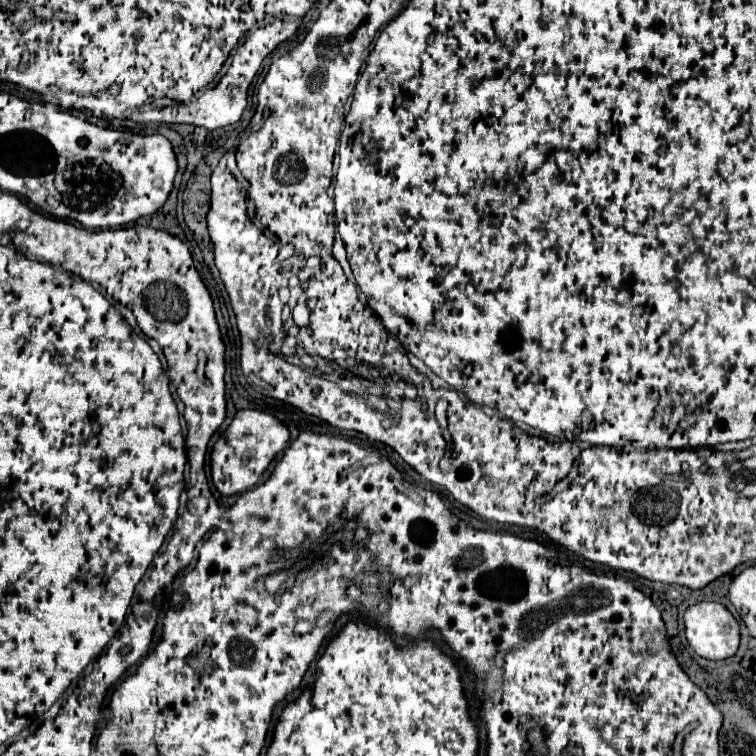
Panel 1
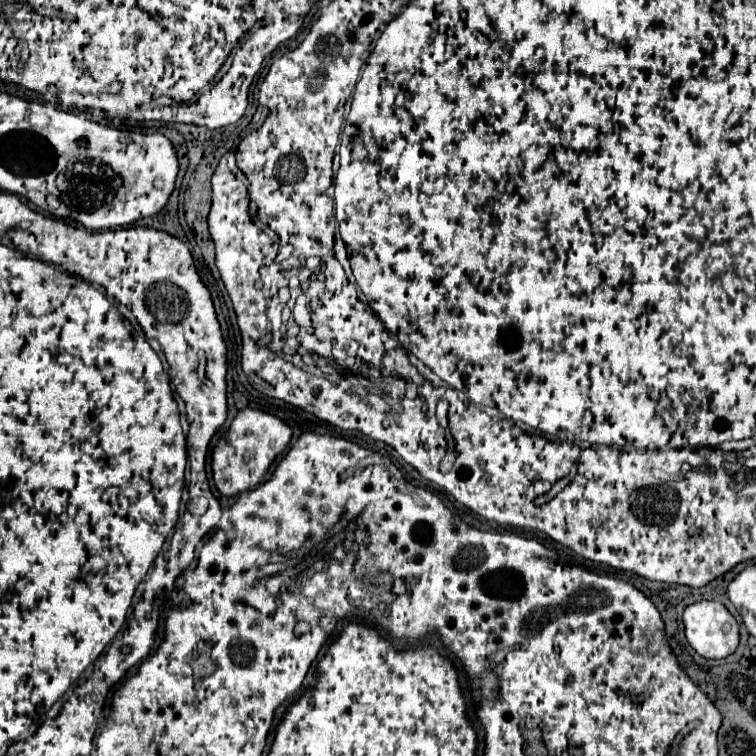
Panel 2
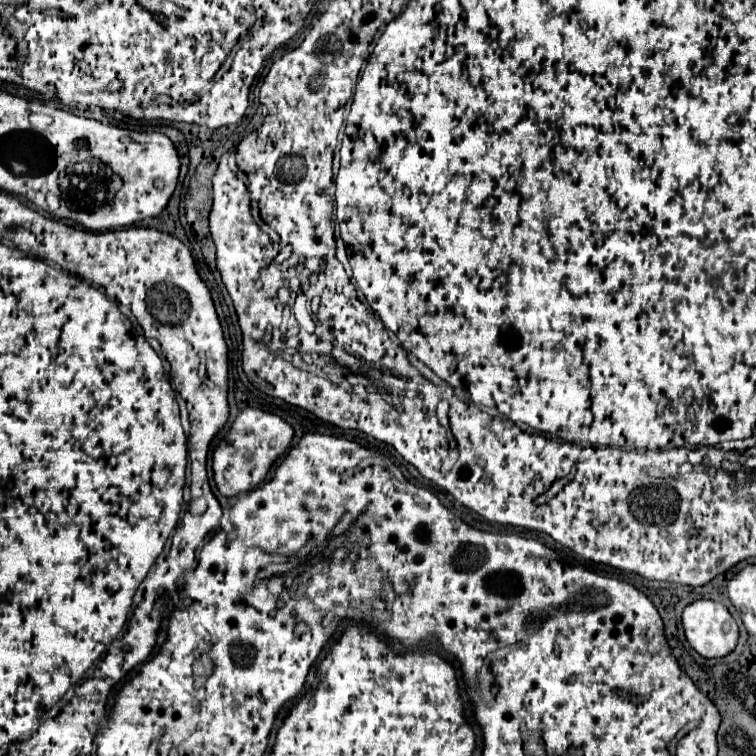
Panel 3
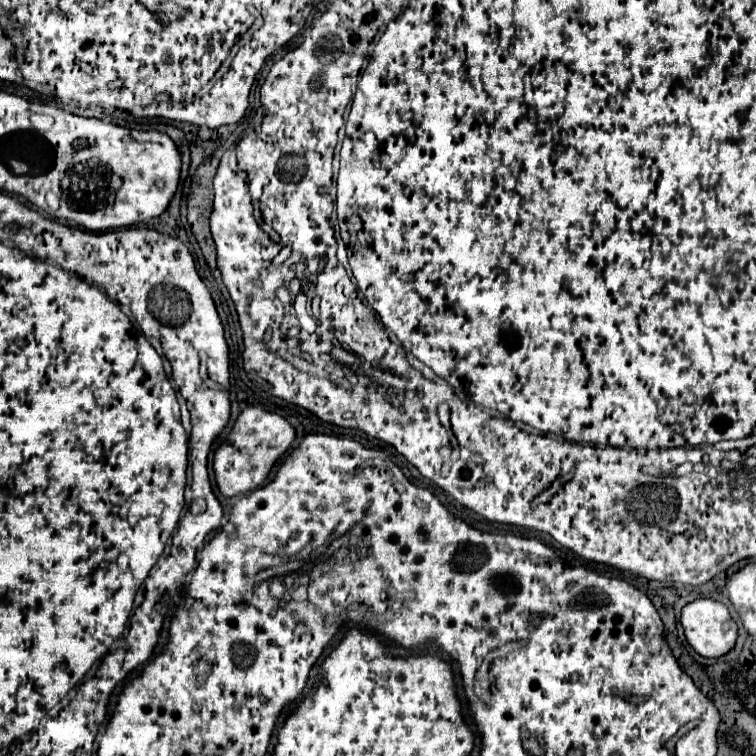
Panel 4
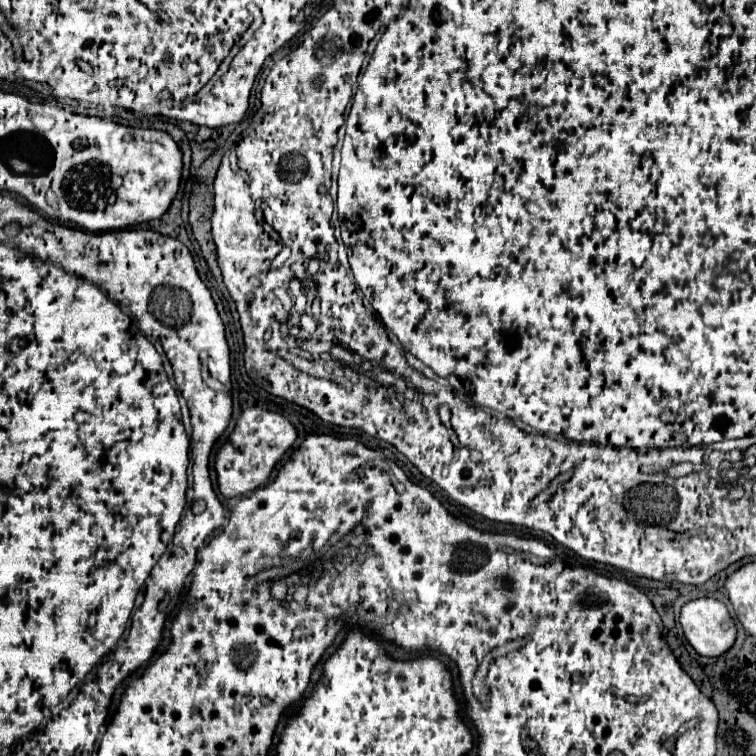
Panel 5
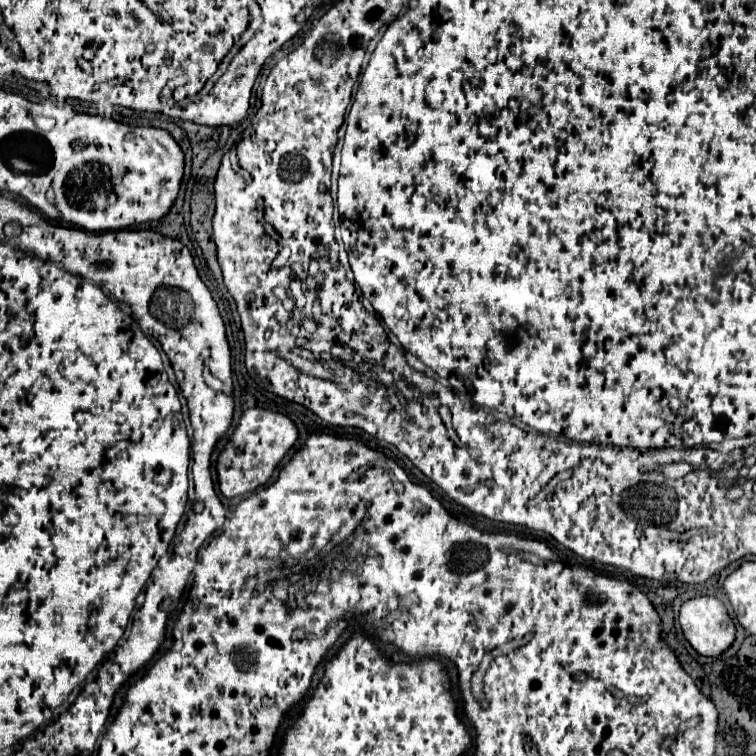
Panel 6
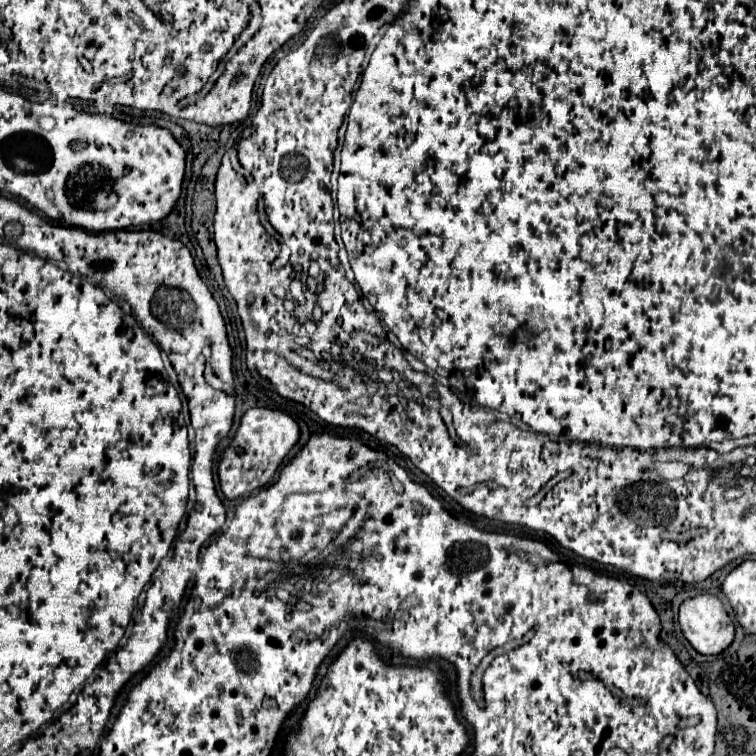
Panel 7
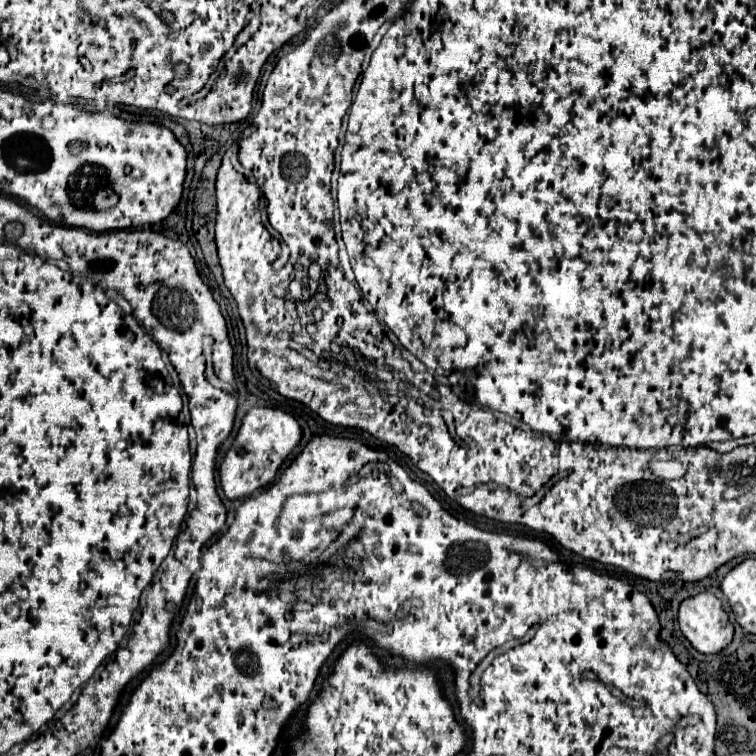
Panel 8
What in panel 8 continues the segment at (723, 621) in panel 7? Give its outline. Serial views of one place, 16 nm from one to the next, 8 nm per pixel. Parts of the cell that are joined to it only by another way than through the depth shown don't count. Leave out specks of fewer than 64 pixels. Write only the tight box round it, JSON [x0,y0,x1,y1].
[678,592,734,654]

